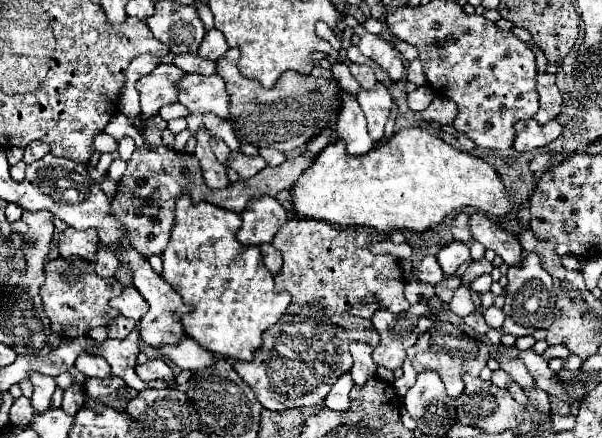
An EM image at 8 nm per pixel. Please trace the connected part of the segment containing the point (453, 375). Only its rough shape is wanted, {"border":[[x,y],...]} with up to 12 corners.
{"border":[[438,321],[408,349],[418,373],[436,371],[446,393],[464,393],[490,359],[482,339]]}

